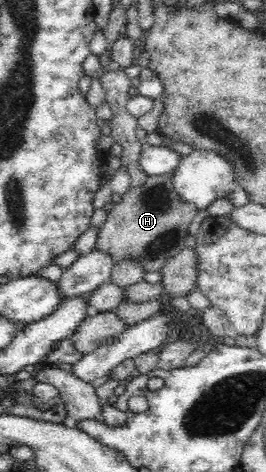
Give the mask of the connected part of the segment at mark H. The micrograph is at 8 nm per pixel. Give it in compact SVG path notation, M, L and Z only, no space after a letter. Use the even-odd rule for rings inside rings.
M172 174L151 175L141 186L129 186L121 200L98 227L94 249L111 256L117 264L126 258L139 260L145 272L159 272L171 257L186 247L189 224L198 207L184 202L172 184Z

